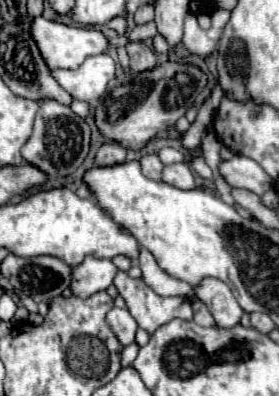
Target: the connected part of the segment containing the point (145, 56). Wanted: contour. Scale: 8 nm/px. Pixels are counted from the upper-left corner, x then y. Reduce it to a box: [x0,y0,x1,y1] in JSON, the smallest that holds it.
[127,42,157,72]

